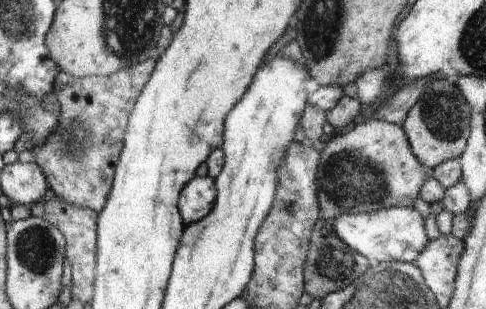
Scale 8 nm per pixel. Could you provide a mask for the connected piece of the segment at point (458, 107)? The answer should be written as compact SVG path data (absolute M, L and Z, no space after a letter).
M444 79L428 81L418 102L408 111L402 128L414 156L428 170L448 159L457 159L463 152L470 132L470 113L460 89Z

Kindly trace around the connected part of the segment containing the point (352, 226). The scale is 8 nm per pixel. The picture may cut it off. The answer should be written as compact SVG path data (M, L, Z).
M386 207L370 213L342 213L331 220L335 233L370 264L380 261L413 263L430 242L428 225L414 207Z

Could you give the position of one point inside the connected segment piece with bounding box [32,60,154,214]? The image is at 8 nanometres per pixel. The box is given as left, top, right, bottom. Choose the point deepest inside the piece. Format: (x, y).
(80, 157)

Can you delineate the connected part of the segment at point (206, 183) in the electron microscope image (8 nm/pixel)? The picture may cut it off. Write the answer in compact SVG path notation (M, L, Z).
M195 176L182 188L178 206L185 225L191 225L210 214L217 195L215 179Z

